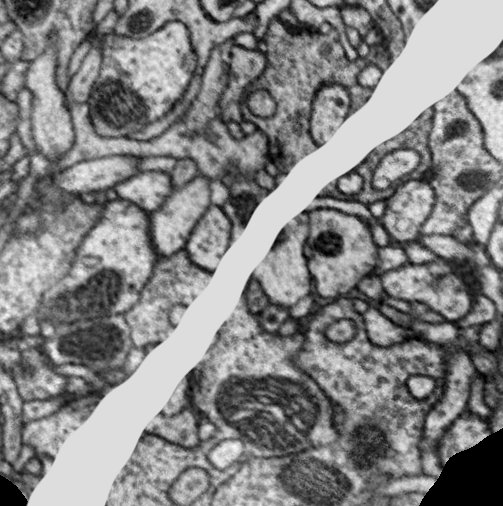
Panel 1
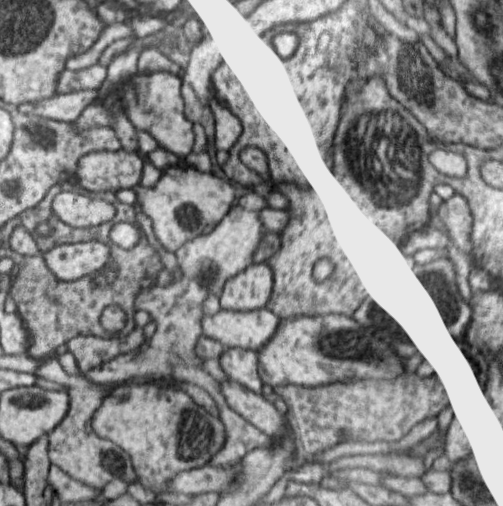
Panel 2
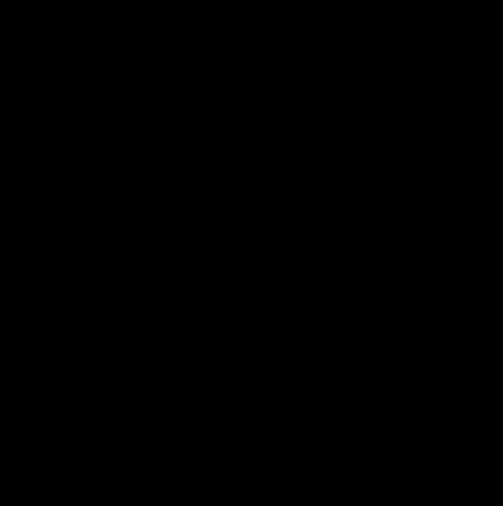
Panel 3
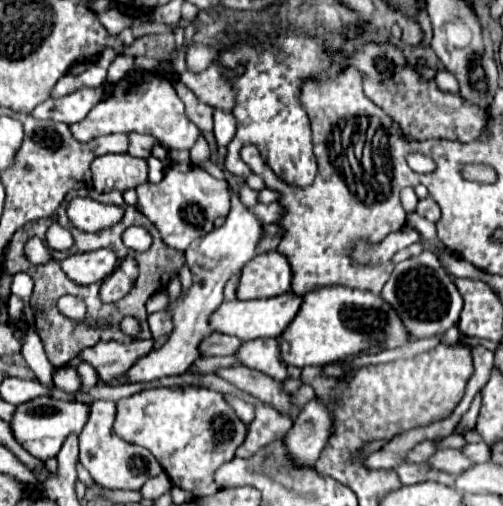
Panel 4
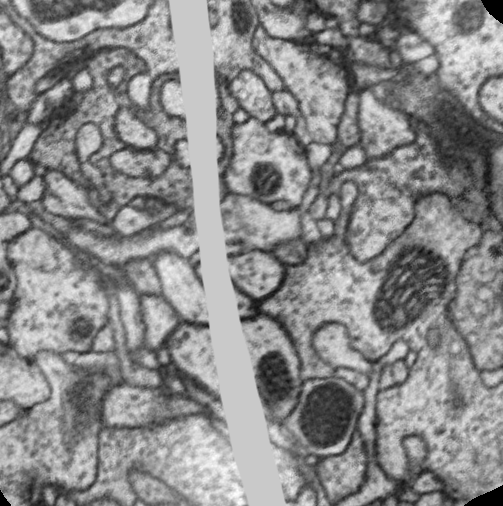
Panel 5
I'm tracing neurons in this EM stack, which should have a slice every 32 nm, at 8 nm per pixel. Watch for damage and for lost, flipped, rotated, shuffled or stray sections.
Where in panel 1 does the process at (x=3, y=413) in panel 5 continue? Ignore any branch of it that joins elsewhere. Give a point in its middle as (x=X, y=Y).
(x=11, y=48)

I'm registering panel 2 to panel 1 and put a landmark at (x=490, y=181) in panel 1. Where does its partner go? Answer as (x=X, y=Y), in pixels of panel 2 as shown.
(x=34, y=122)

